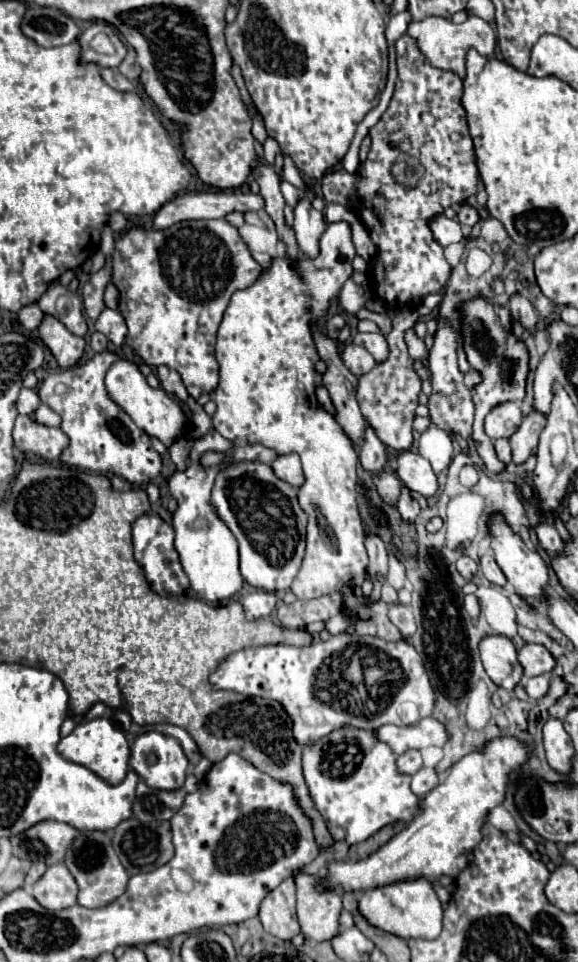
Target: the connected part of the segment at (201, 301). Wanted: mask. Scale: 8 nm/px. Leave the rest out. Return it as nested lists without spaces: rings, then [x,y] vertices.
[[[224,218],[220,220],[186,220],[174,224],[162,234],[154,232],[154,242],[142,242],[142,238],[134,238],[134,234],[126,232],[116,240],[114,250],[114,276],[112,282],[120,290],[120,314],[126,320],[128,334],[126,344],[140,354],[140,358],[148,366],[166,364],[174,368],[188,390],[188,394],[198,400],[202,394],[214,392],[218,386],[218,364],[214,358],[216,332],[222,322],[222,314],[230,302],[230,296],[250,286],[262,266],[250,256],[248,246],[240,238],[238,230],[228,224]]]

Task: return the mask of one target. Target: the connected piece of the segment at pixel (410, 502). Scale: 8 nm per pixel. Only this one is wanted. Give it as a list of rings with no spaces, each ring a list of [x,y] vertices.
[[[402,484],[400,498],[398,498],[398,510],[400,510],[402,518],[408,522],[414,522],[414,518],[420,514],[420,504],[410,496],[410,490],[404,484]]]

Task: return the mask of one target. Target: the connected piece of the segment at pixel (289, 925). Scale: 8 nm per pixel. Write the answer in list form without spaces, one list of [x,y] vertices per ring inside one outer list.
[[[286,878],[276,890],[272,890],[260,904],[260,922],[266,932],[276,938],[290,940],[300,934],[300,926],[294,910],[294,880]]]

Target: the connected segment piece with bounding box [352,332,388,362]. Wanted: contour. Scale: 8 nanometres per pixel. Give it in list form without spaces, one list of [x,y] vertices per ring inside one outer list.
[[[358,332],[358,334],[354,334],[352,342],[358,344],[358,346],[364,346],[364,348],[374,356],[376,362],[386,360],[388,346],[386,346],[384,334],[362,334],[362,332]]]

